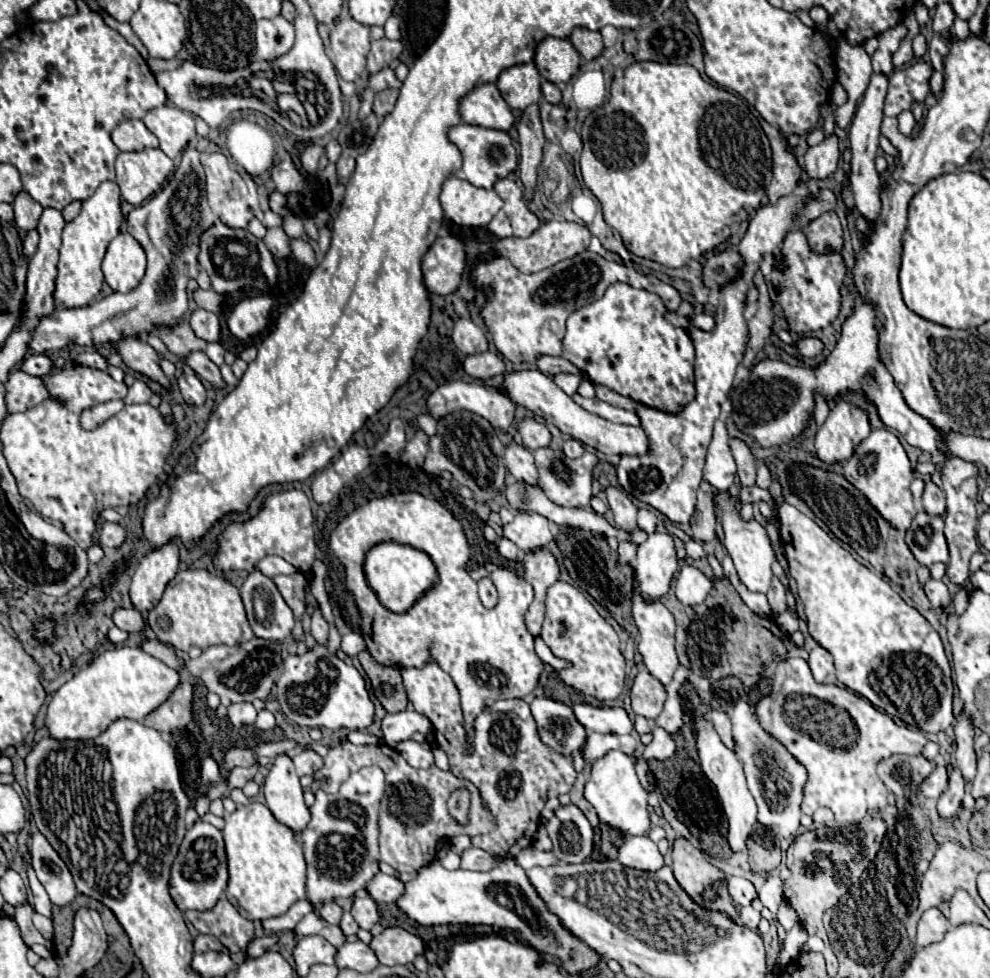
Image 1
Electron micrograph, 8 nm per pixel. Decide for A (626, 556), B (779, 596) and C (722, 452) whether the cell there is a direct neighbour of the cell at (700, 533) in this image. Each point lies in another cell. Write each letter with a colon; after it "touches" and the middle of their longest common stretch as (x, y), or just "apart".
A: apart
B: apart
C: touches (708, 482)

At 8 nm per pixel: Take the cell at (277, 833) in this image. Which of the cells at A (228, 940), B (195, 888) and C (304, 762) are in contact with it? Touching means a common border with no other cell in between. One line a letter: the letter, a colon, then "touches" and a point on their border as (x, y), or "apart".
A: touches (238, 909)
B: touches (226, 859)
C: apart

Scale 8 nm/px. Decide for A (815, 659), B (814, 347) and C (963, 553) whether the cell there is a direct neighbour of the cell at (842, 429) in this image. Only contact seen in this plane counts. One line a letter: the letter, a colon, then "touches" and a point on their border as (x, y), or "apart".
A: apart
B: apart
C: apart

